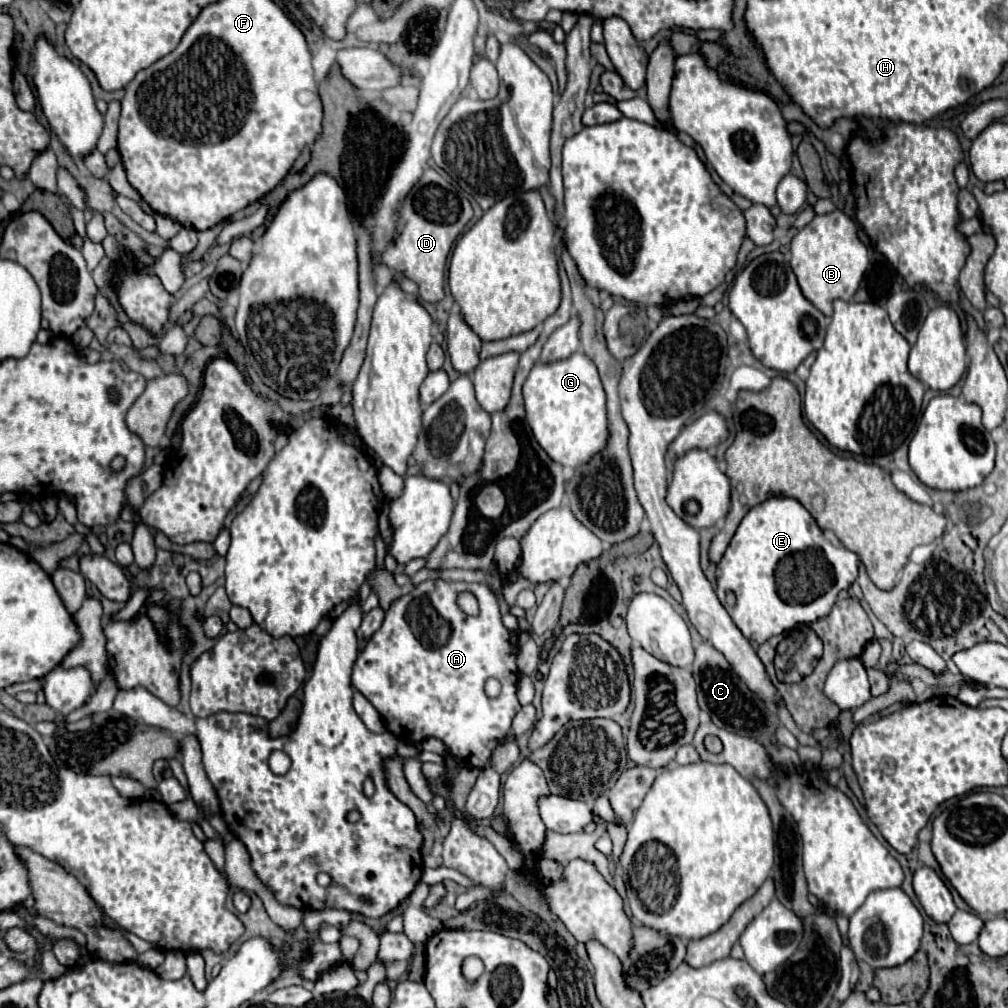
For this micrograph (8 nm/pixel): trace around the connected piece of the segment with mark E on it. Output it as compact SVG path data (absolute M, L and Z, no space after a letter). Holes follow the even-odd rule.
M771 496L747 512L717 564L717 596L743 636L763 644L795 624L811 624L827 616L837 594L855 582L857 564L855 552L837 548L823 538L821 528L799 502ZM727 592L735 594L735 606L727 604Z

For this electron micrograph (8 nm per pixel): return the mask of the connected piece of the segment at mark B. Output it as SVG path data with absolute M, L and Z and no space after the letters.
M835 210L831 214L823 214L823 216L815 216L805 228L801 228L795 238L791 240L791 268L797 276L797 282L799 282L799 288L803 292L803 296L819 310L823 312L825 316L831 316L833 314L833 306L831 302L835 298L841 298L841 300L851 300L855 290L859 288L859 282L867 270L867 264L869 264L869 248L861 242L859 238L859 228L857 224L841 210Z

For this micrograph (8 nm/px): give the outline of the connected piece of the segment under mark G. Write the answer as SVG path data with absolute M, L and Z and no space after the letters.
M573 354L567 360L541 364L537 362L523 384L523 398L527 410L527 422L533 430L539 446L549 454L549 458L561 466L579 468L587 464L595 454L599 454L609 442L609 420L605 410L605 390L597 374L597 366L585 354Z

